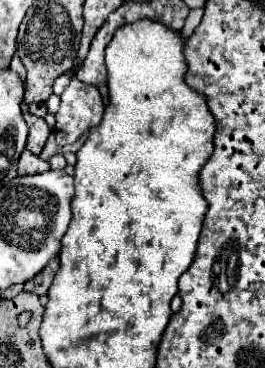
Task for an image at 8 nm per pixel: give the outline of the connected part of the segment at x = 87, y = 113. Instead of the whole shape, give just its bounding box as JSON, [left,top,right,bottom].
[55,79,103,145]

